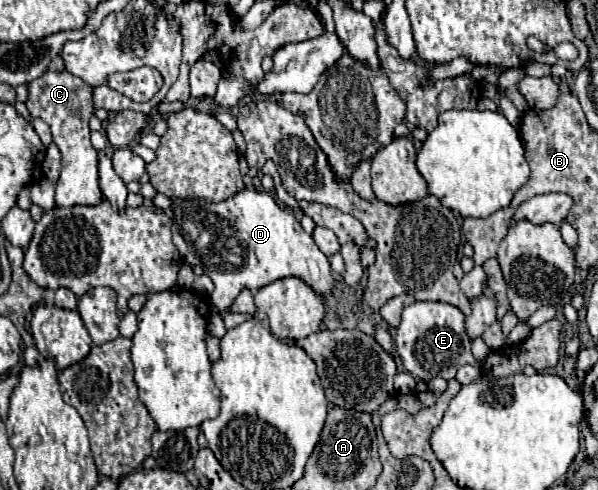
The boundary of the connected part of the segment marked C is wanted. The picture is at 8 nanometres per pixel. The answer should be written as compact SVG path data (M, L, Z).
M46 72L30 82L26 106L32 118L42 118L50 130L56 146L62 152L62 170L56 182L56 206L96 206L102 202L98 186L98 152L90 144L88 120L92 116L92 88L70 72Z

